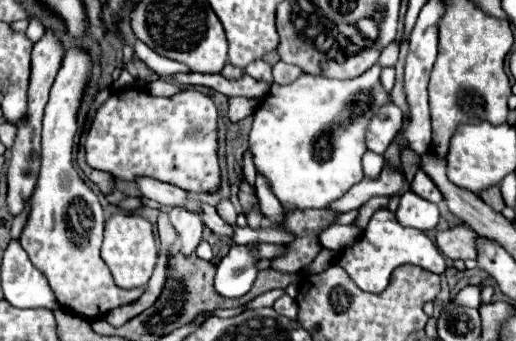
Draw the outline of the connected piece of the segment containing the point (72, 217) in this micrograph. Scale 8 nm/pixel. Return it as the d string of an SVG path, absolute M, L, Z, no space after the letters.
M74 46L66 52L44 108L42 130L42 170L32 196L32 210L22 230L20 244L30 262L46 276L60 306L84 318L102 318L112 308L134 302L144 288L122 290L114 284L106 262L100 258L104 214L98 196L78 176L72 164L74 134L78 130L78 110L92 78L92 56Z

